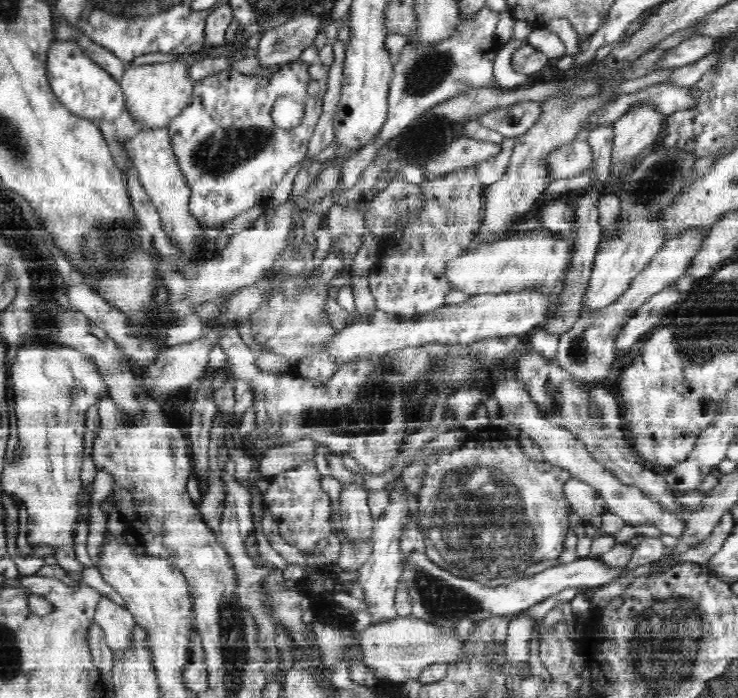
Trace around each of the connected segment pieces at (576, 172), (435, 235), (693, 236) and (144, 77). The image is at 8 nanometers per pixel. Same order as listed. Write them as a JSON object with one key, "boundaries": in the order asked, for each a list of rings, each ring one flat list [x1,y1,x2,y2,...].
{"boundaries":[[[578,137,549,152,545,156,545,162,552,181,571,179,582,174,587,176,591,165,591,152,591,146,584,137]],[[470,166,419,185,423,190,424,205,417,214,408,213,401,219,400,229,392,233,394,246,386,252,379,250,378,258,370,271,368,287,372,289,372,295,376,299,377,311,384,311,395,318,408,320,420,318,445,305,444,296,452,290,444,277,445,264,468,249,468,246,475,244,475,233,479,230,485,216,484,199,480,199,483,185,475,174,475,166]],[[704,225,688,227,677,237,670,237,651,258,646,268,632,280,630,288,611,306,603,310,587,310,580,312,578,320,572,328,559,336,557,353,554,360,564,372,574,376,576,381,586,385,598,385,607,380,608,370,612,368,618,352,615,349,615,340,626,321,654,294,664,290,668,284,673,284,682,277,698,249,703,243]],[[179,60,127,66,119,83,125,96,125,110,133,120,150,129,166,128,180,111,188,106,195,81,188,76,188,65]]]}

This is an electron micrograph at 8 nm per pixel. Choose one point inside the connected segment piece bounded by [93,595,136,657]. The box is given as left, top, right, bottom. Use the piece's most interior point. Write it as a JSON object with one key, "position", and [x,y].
{"position":[117,622]}

